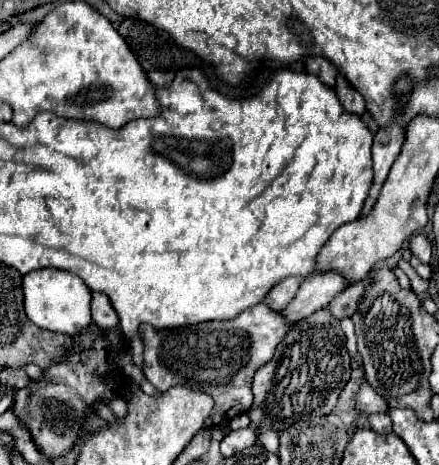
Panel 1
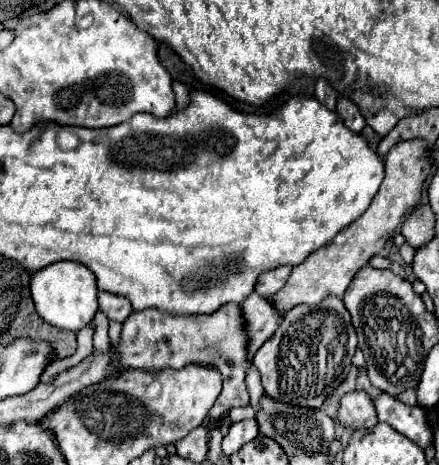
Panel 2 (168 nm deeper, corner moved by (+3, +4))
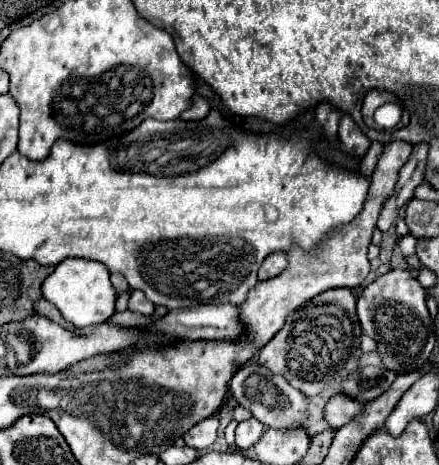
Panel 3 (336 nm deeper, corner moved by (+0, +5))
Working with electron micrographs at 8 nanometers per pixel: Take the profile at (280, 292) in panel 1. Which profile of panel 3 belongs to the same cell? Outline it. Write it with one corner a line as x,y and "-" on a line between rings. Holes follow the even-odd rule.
275,252
271,254
259,268
259,280
269,280
279,276
287,268
287,254
285,252

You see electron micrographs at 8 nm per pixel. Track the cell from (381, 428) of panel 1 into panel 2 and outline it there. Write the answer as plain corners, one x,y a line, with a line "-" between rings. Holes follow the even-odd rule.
350,391
342,395
336,419
342,427
350,429
362,429
362,427
368,429
378,423
376,407
372,405
372,399
366,391

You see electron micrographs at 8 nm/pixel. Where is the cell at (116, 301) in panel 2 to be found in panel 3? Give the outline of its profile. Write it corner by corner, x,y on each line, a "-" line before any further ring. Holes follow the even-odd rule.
133,290
131,296
129,296
129,304
127,304
127,308
129,308
131,312
139,312
139,314
149,316
149,314
153,314
153,308
155,308
155,306
151,306
151,302
143,296
143,292

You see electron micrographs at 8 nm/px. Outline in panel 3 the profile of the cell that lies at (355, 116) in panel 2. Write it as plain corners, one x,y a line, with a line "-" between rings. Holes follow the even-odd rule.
349,114
341,116
339,122
339,138
343,144
343,150
353,154
353,156
365,156
371,140
359,130
359,126
353,122
353,118

